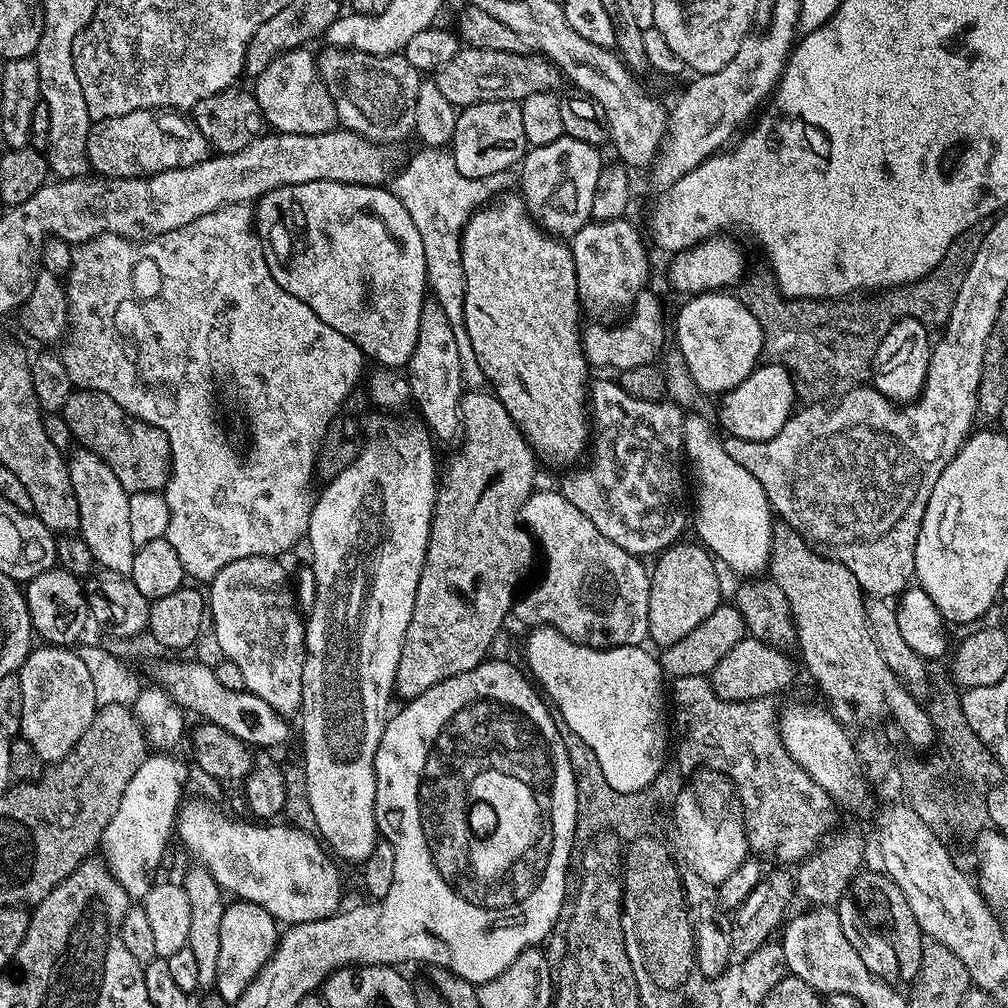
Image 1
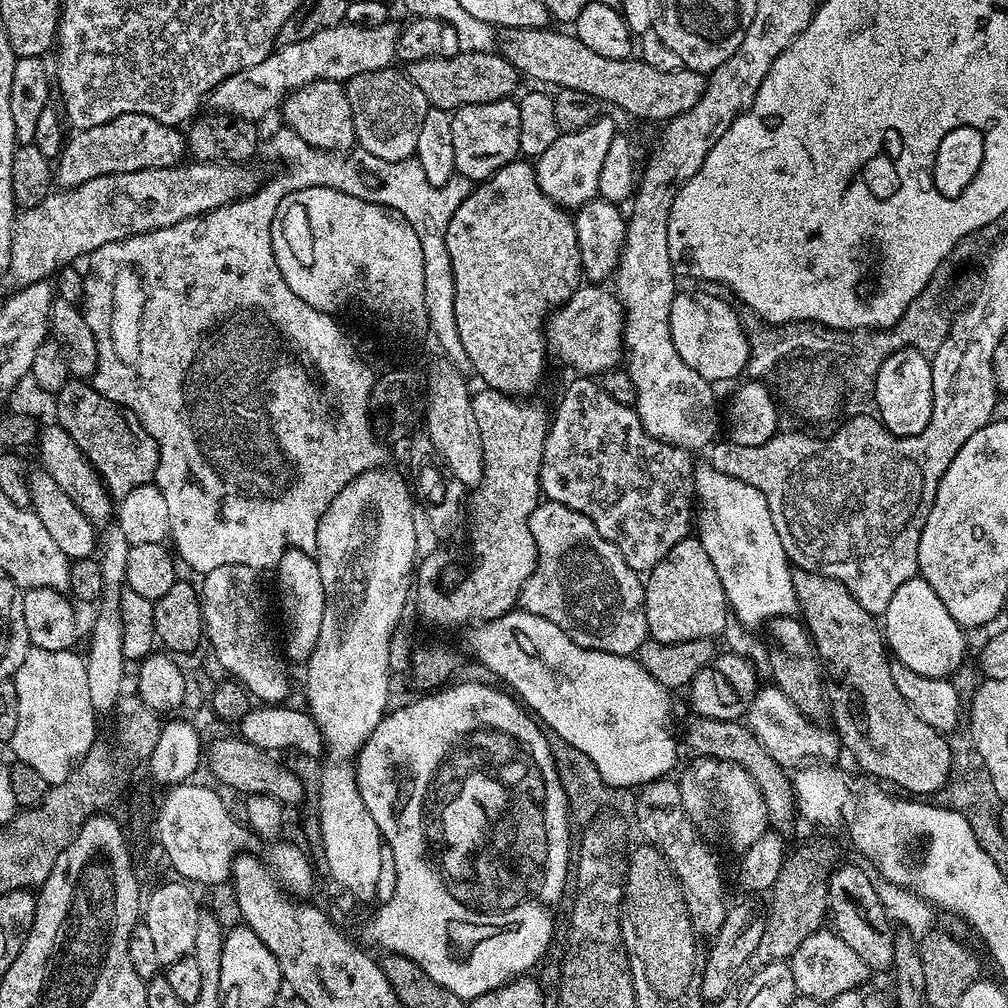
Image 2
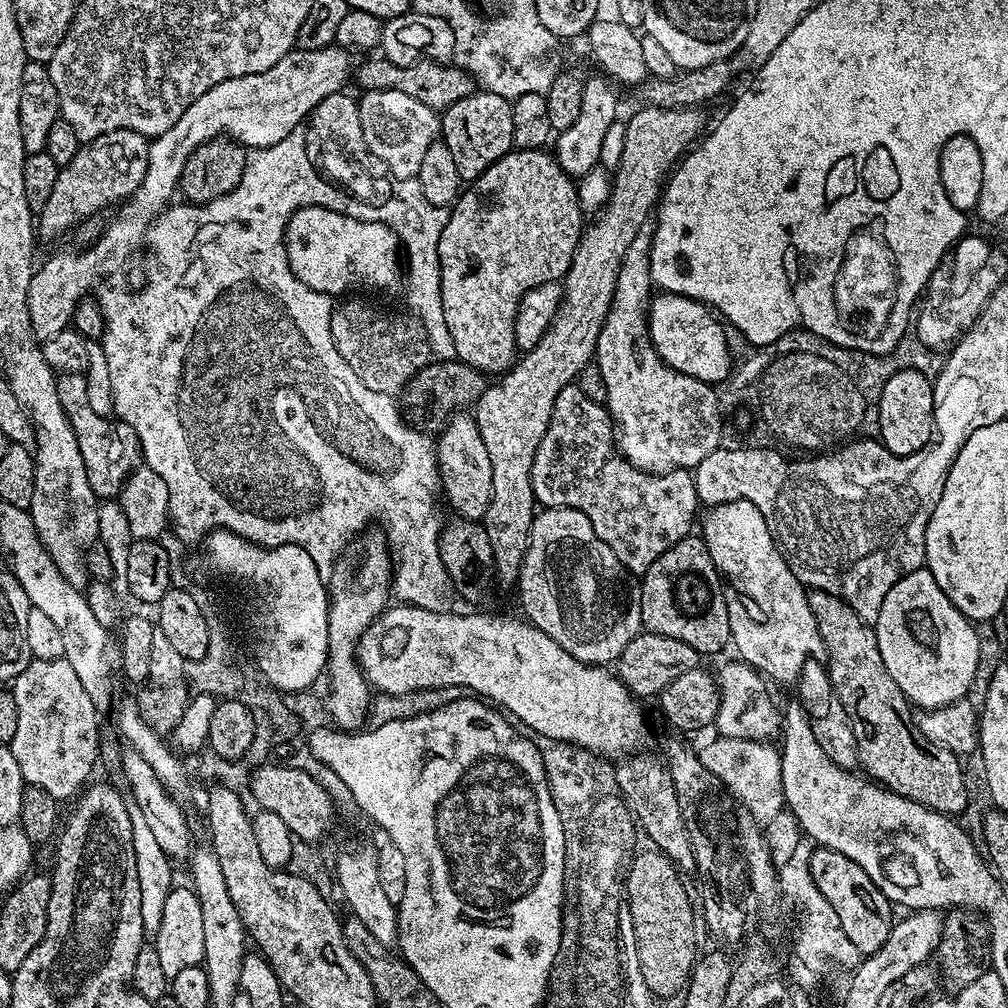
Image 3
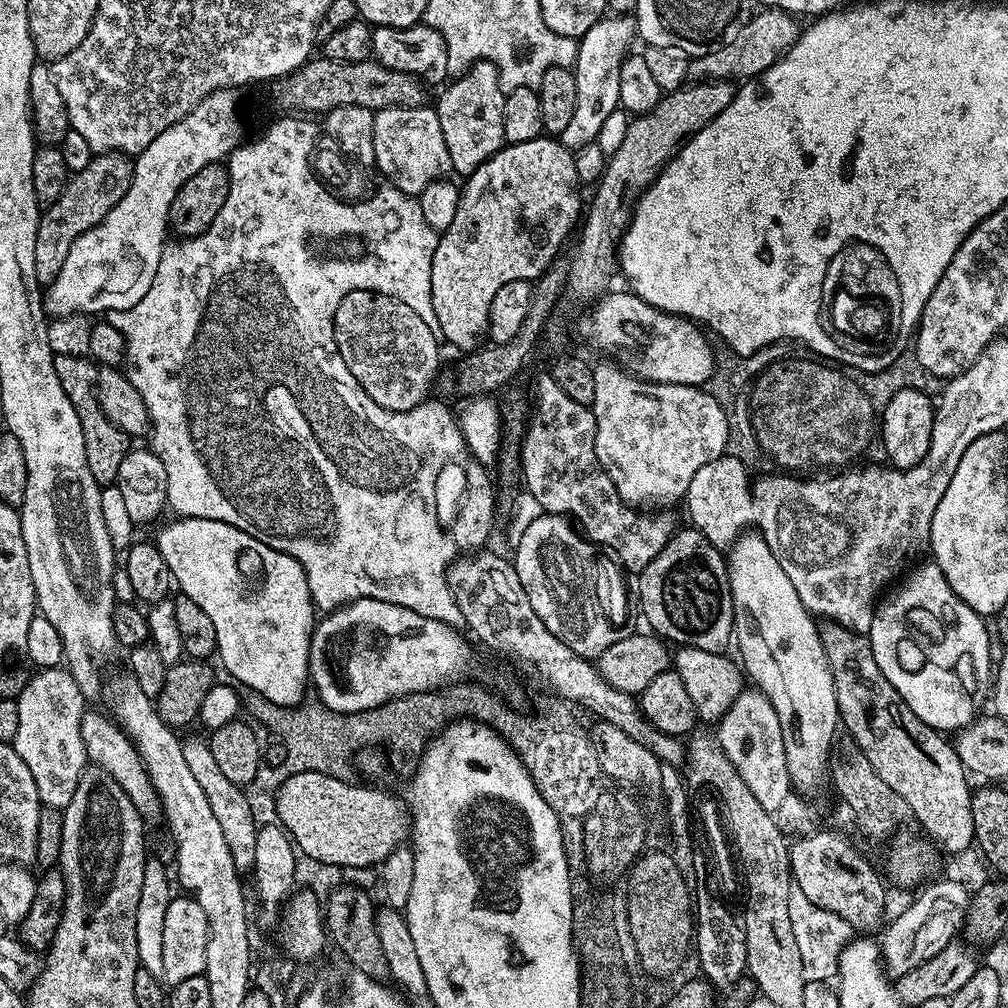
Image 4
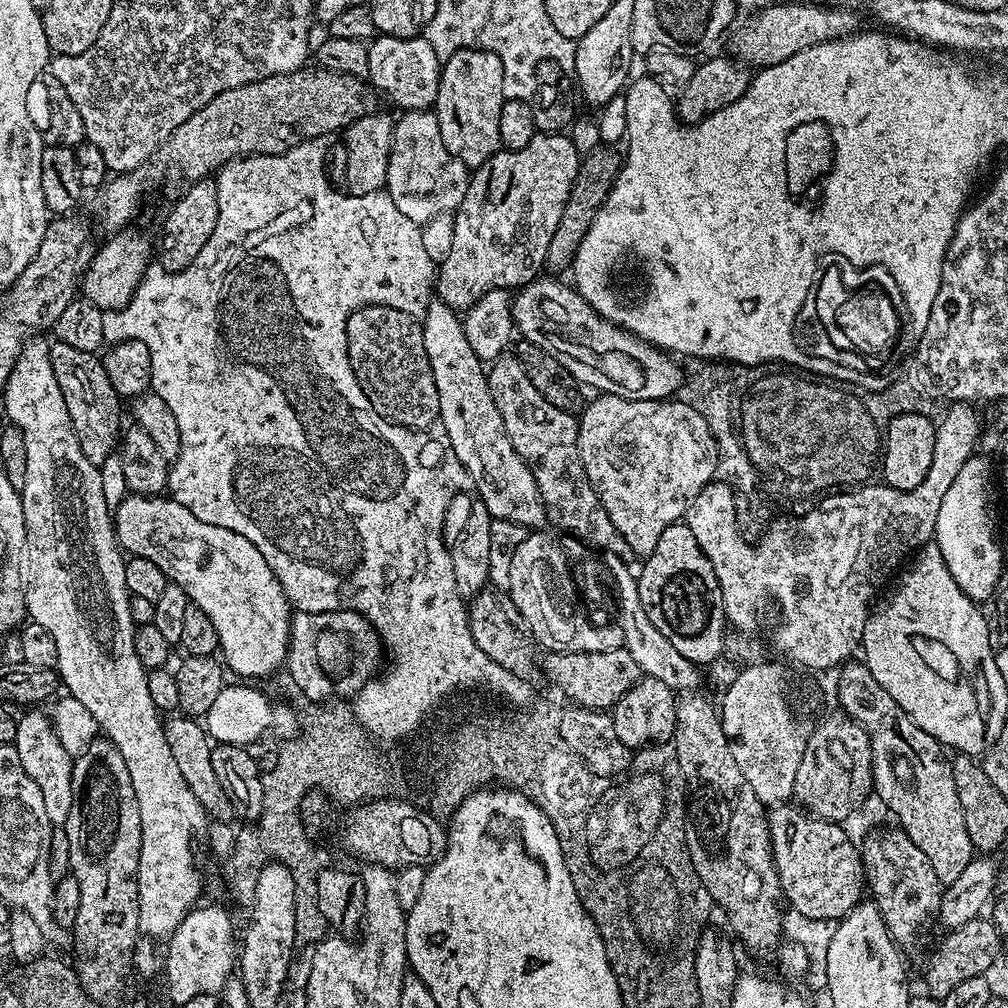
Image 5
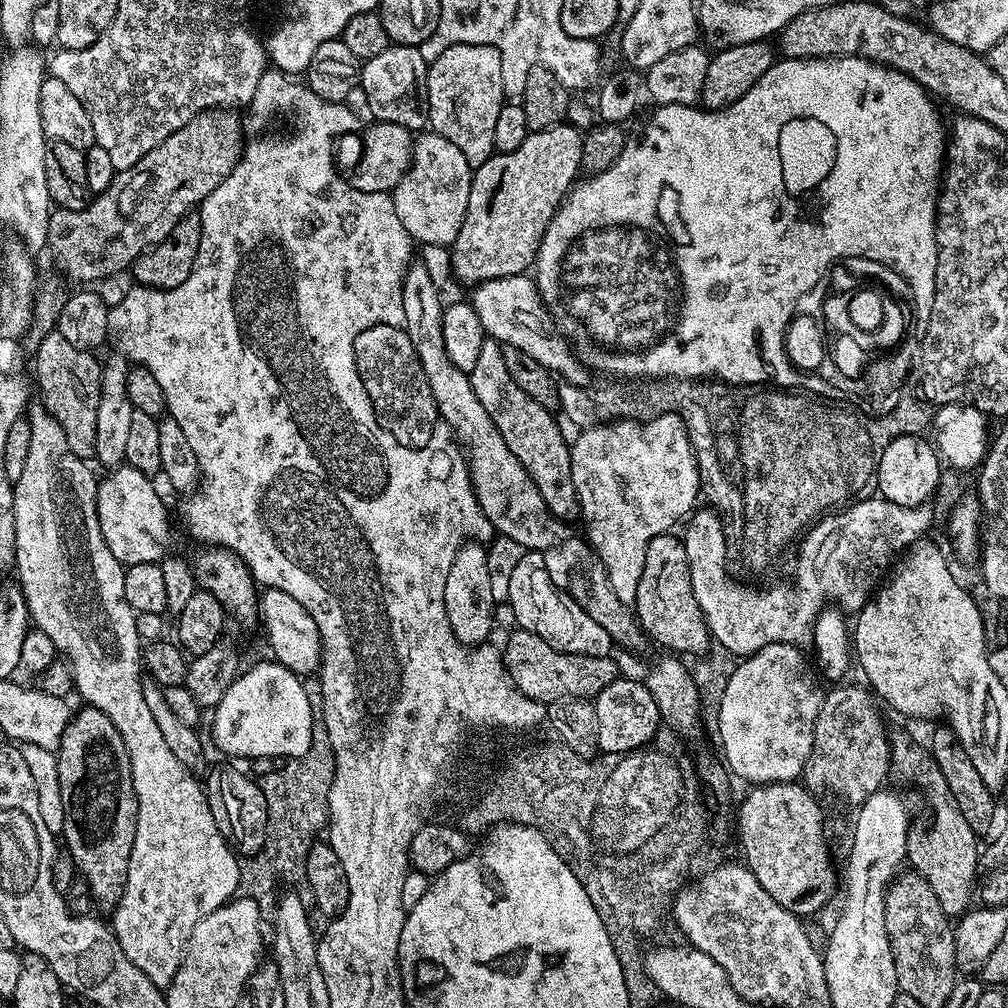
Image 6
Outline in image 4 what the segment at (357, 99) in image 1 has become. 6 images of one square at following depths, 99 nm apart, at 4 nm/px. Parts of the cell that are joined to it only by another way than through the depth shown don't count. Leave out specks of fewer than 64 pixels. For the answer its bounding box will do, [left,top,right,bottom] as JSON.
[374,107,452,197]

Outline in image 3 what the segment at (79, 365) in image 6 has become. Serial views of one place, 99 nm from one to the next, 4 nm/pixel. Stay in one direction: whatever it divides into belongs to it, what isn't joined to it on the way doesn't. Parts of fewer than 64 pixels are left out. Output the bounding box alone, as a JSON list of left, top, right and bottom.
[56,372,141,501]

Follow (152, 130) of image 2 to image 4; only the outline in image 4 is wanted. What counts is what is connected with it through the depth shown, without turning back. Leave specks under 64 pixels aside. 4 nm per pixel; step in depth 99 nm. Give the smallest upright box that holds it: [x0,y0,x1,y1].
[34,152,133,286]

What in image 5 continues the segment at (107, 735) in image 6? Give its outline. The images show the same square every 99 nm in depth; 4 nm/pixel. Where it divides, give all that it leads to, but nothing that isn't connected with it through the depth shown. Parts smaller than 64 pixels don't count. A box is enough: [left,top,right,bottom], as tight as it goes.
[62,738,142,1002]

